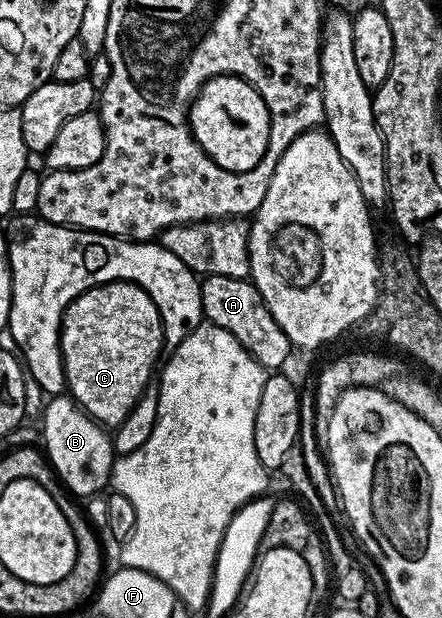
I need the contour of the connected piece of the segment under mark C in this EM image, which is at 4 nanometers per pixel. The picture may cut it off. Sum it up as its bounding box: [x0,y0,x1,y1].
[61,281,164,427]

